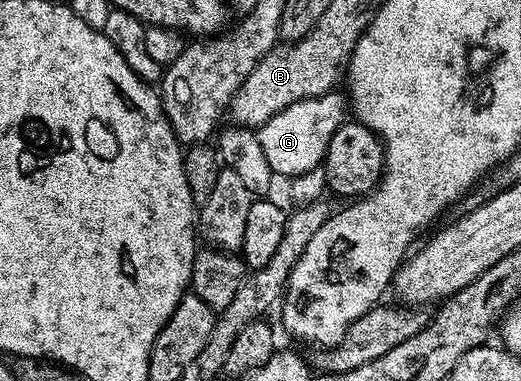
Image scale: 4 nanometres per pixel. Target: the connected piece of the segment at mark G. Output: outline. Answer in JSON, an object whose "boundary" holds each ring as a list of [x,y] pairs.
{"boundary":[[[338,89],[316,98],[304,98],[276,113],[257,130],[259,144],[262,145],[262,151],[272,173],[278,177],[282,175],[285,179],[291,179],[321,166],[325,151],[329,147],[330,137],[346,121],[347,113],[347,98]]]}

